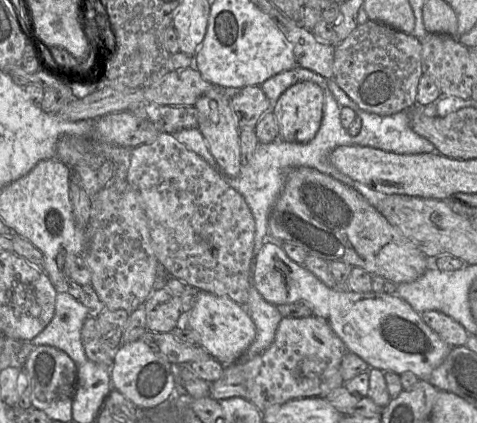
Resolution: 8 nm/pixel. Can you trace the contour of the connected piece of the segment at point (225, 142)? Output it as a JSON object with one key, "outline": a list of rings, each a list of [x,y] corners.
{"outline":[[[213,88],[199,97],[193,105],[197,112],[197,129],[203,135],[208,149],[220,170],[228,177],[236,177],[241,170],[239,128],[231,109],[229,91]]]}

